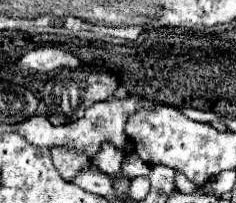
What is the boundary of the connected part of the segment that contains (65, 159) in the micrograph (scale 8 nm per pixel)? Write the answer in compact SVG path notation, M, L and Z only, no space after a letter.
M58 147L58 149L52 149L50 153L52 153L52 161L54 161L56 169L60 171L60 175L66 181L70 181L80 169L90 165L90 161L82 153L76 153L72 149L60 149Z

